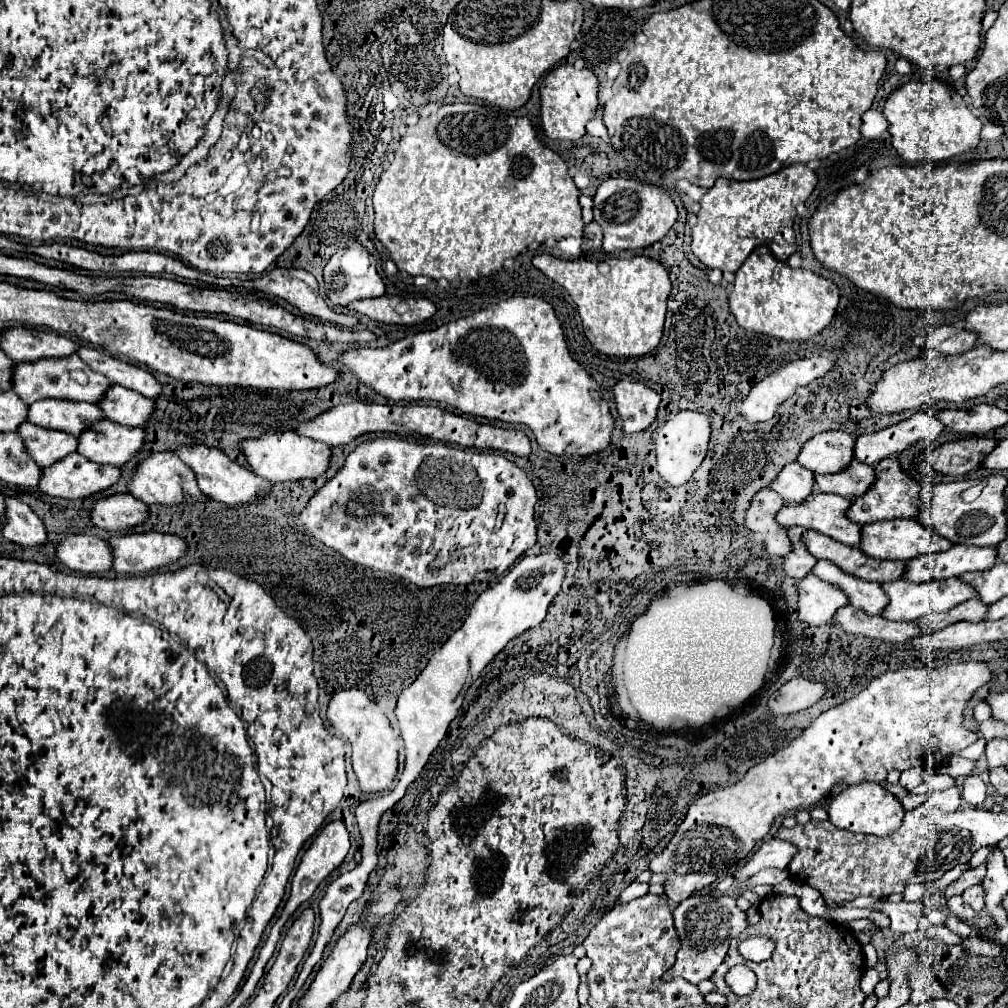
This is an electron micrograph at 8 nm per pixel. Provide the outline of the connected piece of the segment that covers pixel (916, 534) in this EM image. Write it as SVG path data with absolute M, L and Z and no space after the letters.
M891 519L891 521L877 521L863 525L863 537L861 537L861 549L865 555L875 557L875 559L899 559L899 561L909 561L919 555L927 553L939 553L947 551L953 547L953 543L941 535L937 535L931 527L925 523L919 523L917 519Z

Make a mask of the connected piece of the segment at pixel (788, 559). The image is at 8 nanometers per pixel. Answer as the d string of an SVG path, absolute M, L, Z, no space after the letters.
M807 527L789 529L793 551L789 555L785 555L785 563L783 563L785 573L795 579L805 579L805 575L809 575L811 567L815 567L815 563L817 563L817 559L807 551L807 547L803 547L803 531L807 531Z

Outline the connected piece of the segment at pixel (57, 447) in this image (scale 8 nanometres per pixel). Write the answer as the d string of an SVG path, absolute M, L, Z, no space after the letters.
M27 421L19 427L17 435L23 439L27 453L41 467L51 467L55 461L77 453L77 437L71 437L63 431L43 429Z

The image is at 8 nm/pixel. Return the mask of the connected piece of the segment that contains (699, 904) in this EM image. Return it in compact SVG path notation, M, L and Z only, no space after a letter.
M695 895L681 901L675 911L675 929L681 939L681 949L677 953L677 963L671 971L667 971L667 979L683 977L691 983L699 983L709 979L715 969L723 963L729 941L747 929L747 915L737 907L735 897L731 895Z

